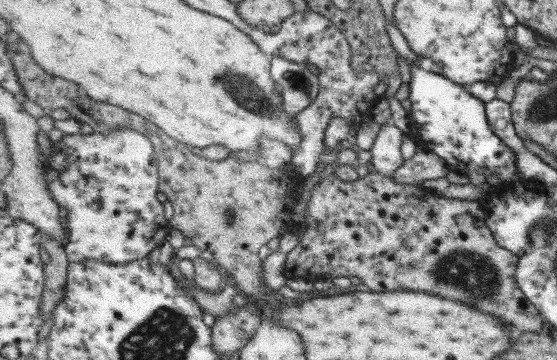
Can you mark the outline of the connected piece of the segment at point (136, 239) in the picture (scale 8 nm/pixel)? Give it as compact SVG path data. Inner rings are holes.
M124 129L120 133L96 133L90 134L75 133L73 135L65 135L59 142L52 144L51 152L45 161L43 155L40 154L40 159L44 163L44 175L46 175L47 182L49 183L49 190L54 195L54 199L60 203L61 208L67 213L69 219L69 238L64 246L67 249L68 256L71 262L78 262L83 260L102 261L108 264L124 264L131 263L143 258L147 258L152 254L158 246L166 243L168 232L171 229L170 222L166 222L164 216L164 204L158 200L158 159L154 148L154 143L148 135L141 133L138 129Z

